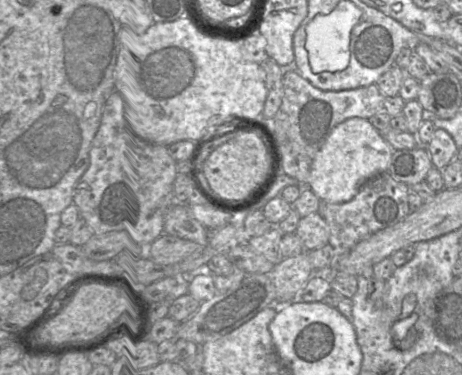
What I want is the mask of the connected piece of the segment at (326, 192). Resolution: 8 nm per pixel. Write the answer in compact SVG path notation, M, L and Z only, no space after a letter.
M347 119L332 130L324 145L313 157L307 186L321 201L348 202L364 183L387 172L394 150L368 119Z

